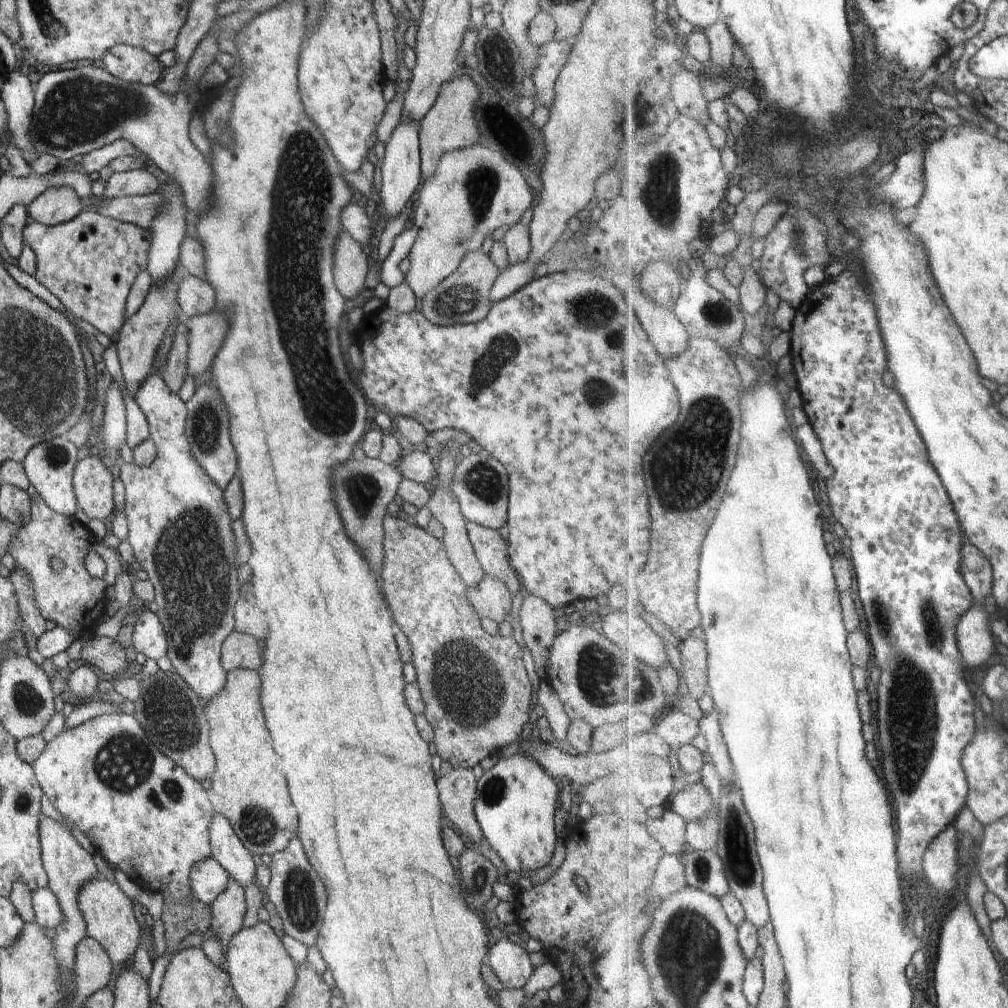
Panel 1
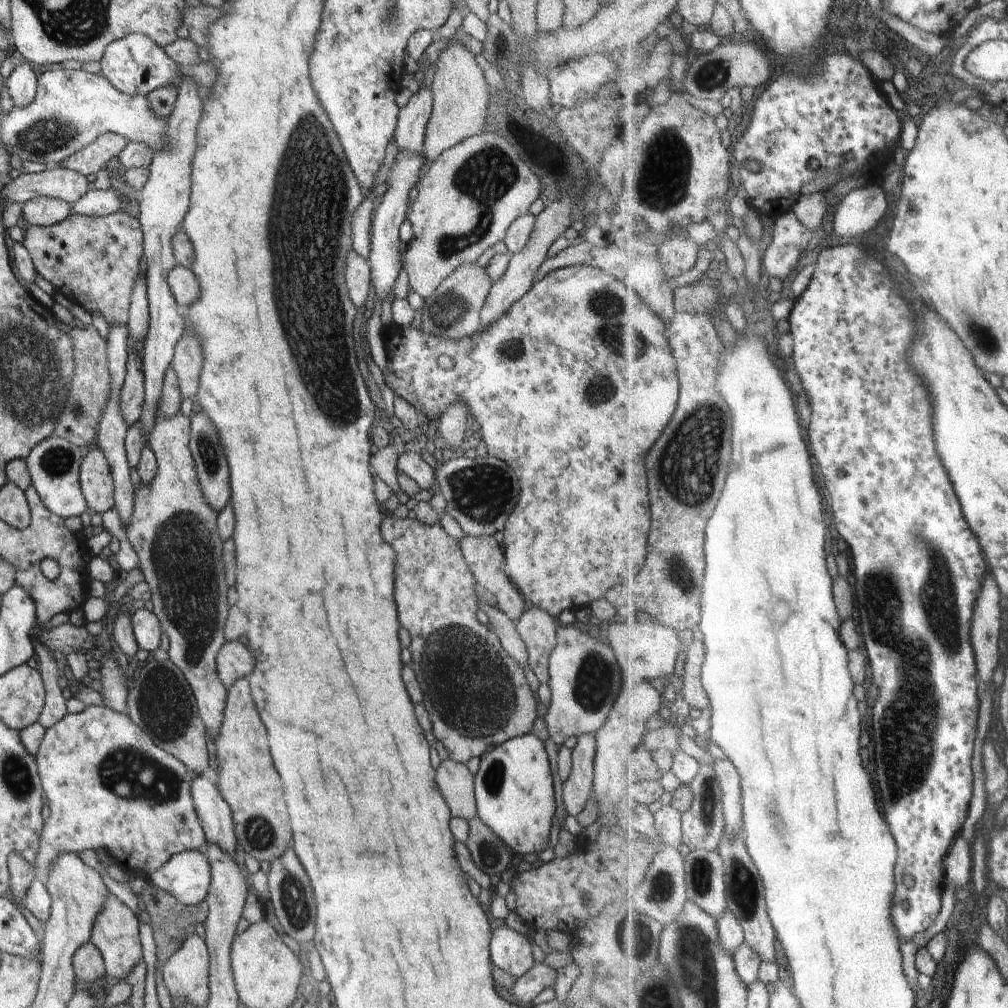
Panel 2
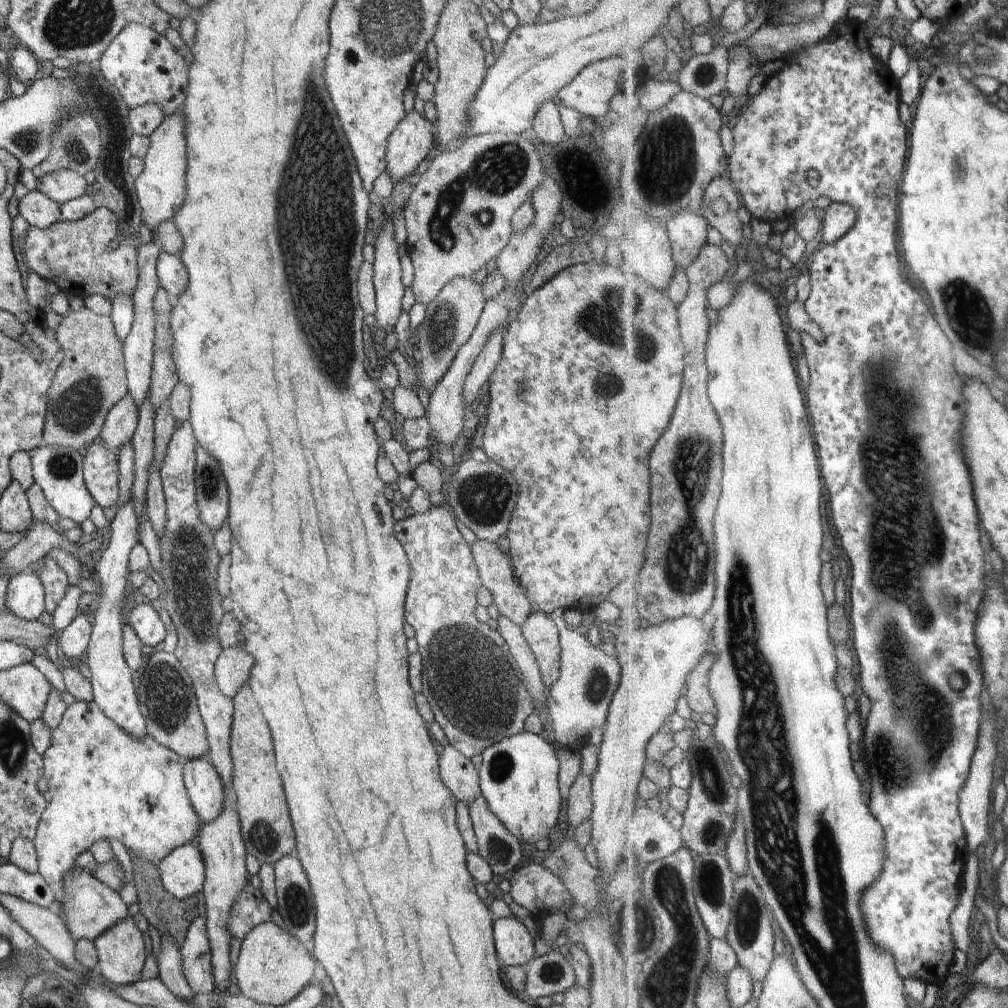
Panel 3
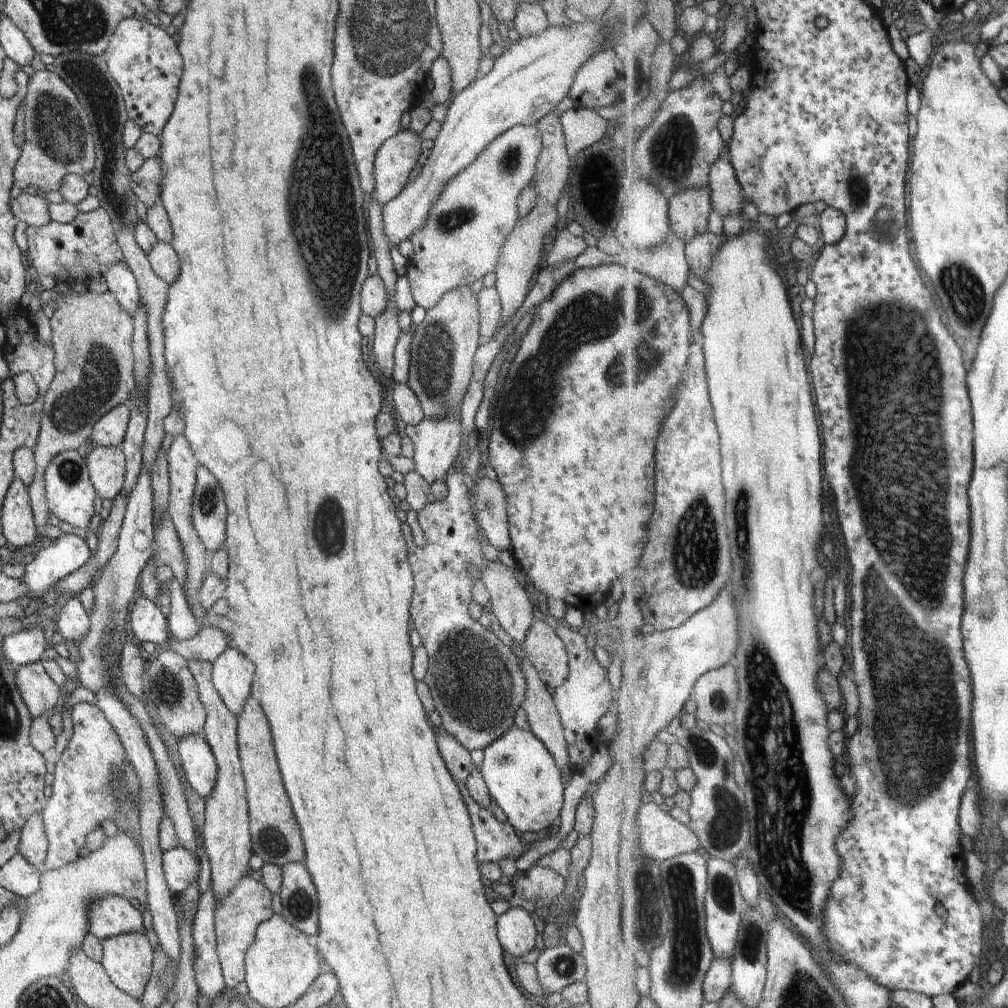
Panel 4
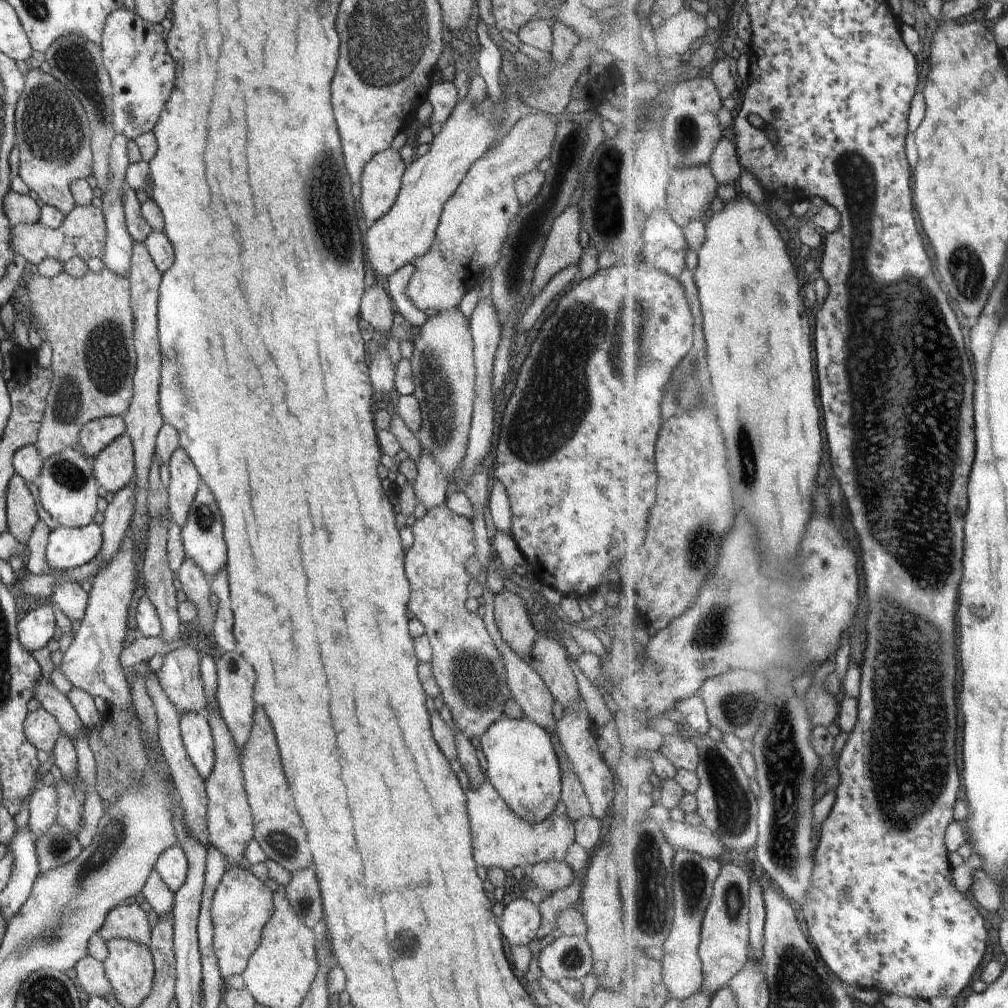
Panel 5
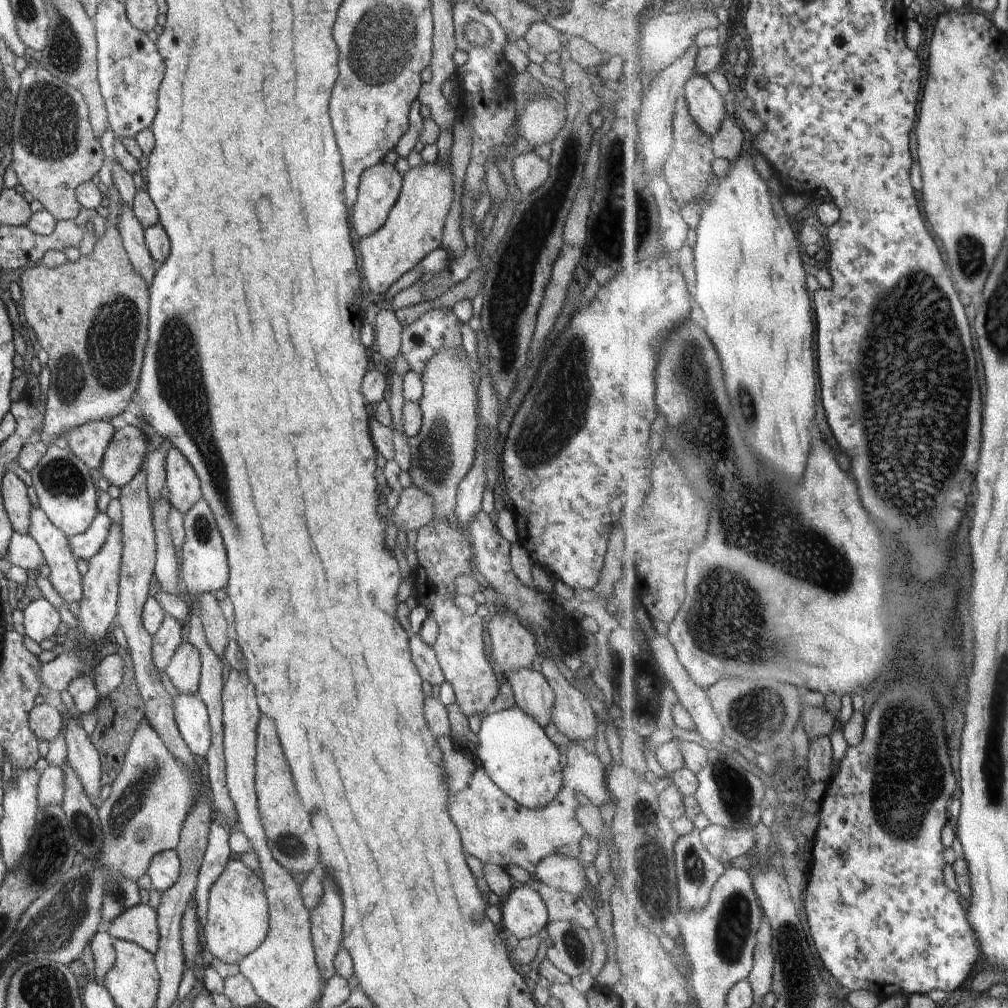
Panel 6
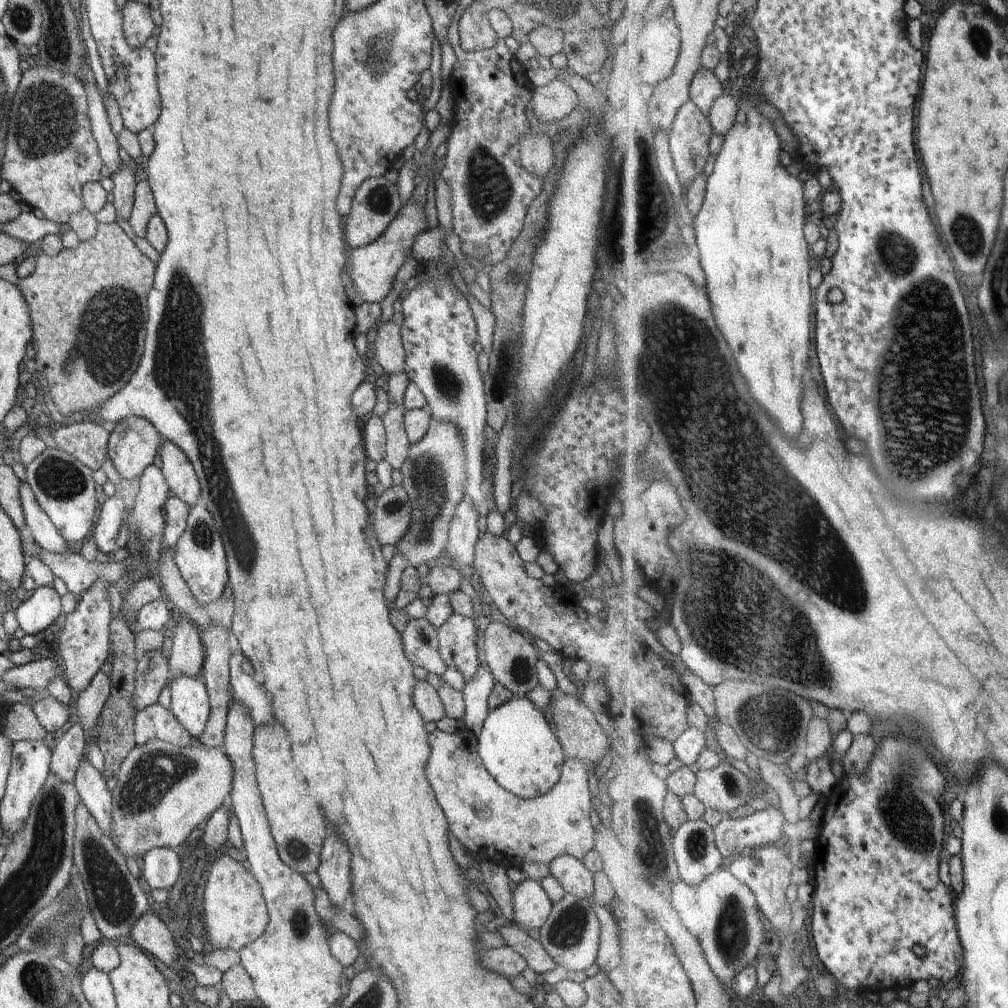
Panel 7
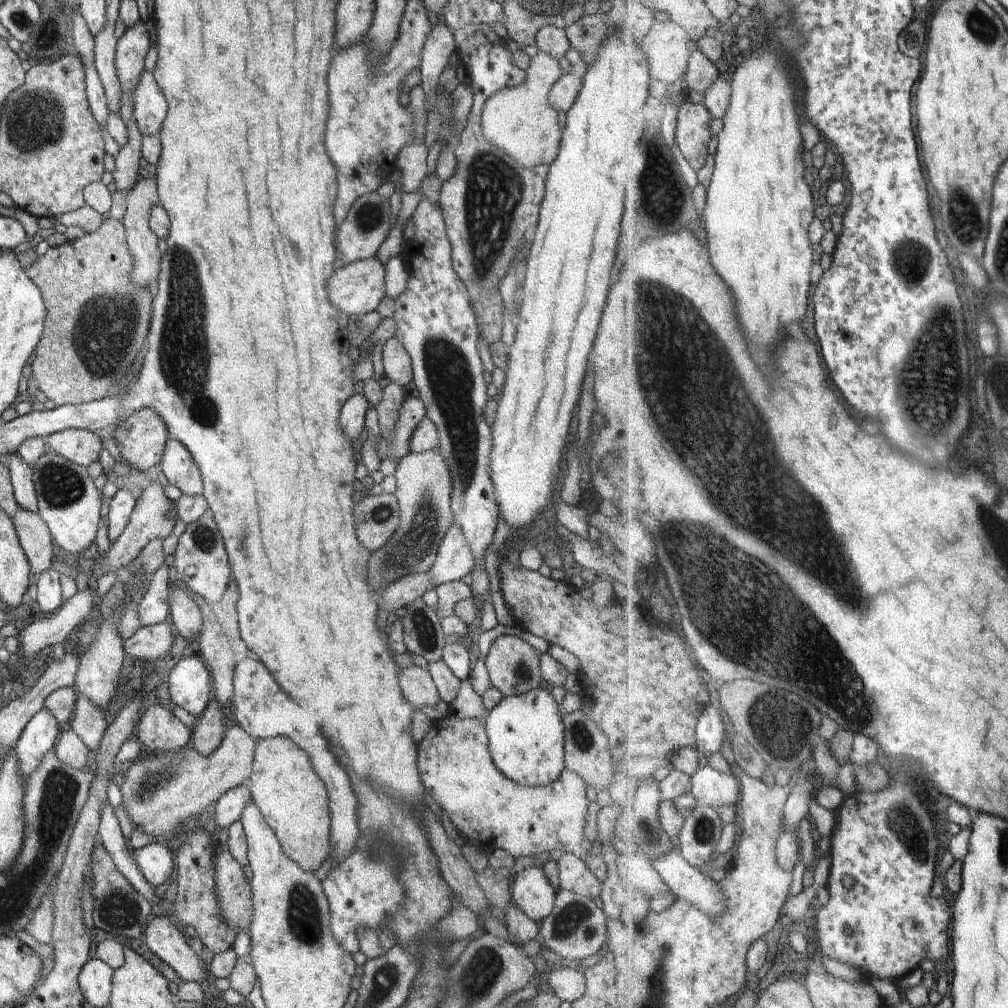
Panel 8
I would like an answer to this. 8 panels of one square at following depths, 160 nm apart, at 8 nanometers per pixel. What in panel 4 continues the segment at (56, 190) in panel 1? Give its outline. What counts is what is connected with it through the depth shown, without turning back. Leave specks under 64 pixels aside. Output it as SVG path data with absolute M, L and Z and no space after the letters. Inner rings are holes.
M21 193L17 198L9 202L11 211L20 222L24 222L27 226L43 227L50 221L48 210L49 202L29 193Z

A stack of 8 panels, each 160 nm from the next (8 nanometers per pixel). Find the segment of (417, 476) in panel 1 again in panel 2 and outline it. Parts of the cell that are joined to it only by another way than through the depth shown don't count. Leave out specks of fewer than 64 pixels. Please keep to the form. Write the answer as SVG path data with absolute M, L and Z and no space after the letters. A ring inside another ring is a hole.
M489 455L486 458L477 456L474 459L463 456L439 465L434 474L436 474L434 491L442 493L446 499L446 512L456 520L464 534L472 537L493 536L497 531L504 531L506 520L518 502L518 480L504 462Z

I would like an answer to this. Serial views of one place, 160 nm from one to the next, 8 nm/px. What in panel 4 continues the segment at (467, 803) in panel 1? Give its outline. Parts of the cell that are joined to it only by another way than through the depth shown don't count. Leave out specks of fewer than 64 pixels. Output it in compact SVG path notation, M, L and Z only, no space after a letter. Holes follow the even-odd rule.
M446 732L436 734L436 740L438 740L438 750L442 754L442 760L444 760L446 768L448 768L448 772L452 774L454 782L460 782L460 784L466 786L466 779L476 768L470 759L469 750L466 750L465 746L462 746Z

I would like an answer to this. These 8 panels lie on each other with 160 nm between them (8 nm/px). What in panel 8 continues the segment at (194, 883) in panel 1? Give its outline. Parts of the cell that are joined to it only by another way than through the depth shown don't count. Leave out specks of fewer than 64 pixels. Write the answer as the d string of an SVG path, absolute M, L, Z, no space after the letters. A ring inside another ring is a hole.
M151 843L136 850L136 861L140 873L154 886L171 882L176 872L174 858L169 846L164 843Z

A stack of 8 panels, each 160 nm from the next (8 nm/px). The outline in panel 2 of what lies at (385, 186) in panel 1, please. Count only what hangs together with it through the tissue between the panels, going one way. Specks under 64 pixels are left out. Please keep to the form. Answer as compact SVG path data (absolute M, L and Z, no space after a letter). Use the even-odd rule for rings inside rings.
M399 152L396 162L388 176L388 190L382 196L382 202L378 204L373 213L370 242L370 255L368 263L371 269L371 282L375 288L376 298L381 302L388 299L394 292L394 284L403 269L403 258L400 253L401 243L399 238L399 227L406 218L406 210L409 209L410 188L418 185L420 181L420 170L422 171L422 157L410 152Z

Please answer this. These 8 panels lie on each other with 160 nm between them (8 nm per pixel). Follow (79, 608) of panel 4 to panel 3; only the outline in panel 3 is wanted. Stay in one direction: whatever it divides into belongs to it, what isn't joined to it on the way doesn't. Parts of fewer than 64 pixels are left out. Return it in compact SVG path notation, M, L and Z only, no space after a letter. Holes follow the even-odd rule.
M84 613L77 615L69 626L61 632L60 642L66 657L80 658L86 652L92 627Z

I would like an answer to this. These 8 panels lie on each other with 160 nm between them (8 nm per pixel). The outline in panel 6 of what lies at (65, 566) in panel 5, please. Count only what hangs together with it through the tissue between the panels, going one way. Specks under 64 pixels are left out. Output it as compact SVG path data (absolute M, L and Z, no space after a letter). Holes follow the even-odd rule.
M98 512L86 532L72 536L72 538L68 537L68 544L72 551L76 552L77 559L88 561L95 556L104 546L104 542L108 540L110 526L112 522L108 514Z

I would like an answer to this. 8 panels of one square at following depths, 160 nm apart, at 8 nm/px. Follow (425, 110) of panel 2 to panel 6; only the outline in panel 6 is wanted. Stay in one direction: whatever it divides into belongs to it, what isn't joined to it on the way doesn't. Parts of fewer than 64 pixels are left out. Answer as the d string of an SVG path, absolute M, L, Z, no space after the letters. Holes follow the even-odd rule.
M384 161L362 172L350 222L360 238L382 228L398 200L402 184L403 177L395 166Z

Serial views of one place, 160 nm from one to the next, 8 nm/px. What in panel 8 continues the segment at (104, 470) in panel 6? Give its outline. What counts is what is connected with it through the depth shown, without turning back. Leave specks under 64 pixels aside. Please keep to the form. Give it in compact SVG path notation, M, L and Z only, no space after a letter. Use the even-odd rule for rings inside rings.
M141 409L130 414L129 418L121 421L113 432L118 452L122 458L129 462L131 469L140 476L149 477L163 458L166 442L170 439L167 427L158 417L158 414L151 409Z

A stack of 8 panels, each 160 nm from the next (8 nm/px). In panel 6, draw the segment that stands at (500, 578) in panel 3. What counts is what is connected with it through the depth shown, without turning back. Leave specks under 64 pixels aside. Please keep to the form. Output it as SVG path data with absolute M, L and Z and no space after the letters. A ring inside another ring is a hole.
M505 610L502 614L495 613L492 620L488 622L490 634L490 644L492 649L492 658L499 665L503 672L503 677L508 672L520 670L520 668L531 669L533 662L537 658L535 636L527 626L522 626L518 618Z

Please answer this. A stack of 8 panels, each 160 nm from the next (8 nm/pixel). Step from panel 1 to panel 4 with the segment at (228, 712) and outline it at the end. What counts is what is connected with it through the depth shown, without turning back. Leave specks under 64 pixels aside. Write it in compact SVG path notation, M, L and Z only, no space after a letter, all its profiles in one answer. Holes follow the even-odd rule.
M251 696L246 699L242 712L237 716L237 749L247 788L253 854L260 856L265 863L272 863L280 868L286 863L304 864L304 842L290 808L290 800L282 786L270 726L260 704L254 702Z

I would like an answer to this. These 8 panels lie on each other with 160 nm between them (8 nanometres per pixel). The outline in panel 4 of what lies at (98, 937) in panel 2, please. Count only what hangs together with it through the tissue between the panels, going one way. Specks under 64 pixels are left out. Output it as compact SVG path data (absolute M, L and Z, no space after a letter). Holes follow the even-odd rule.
M129 932L101 941L101 965L112 984L139 1001L151 977L153 949L146 934Z

